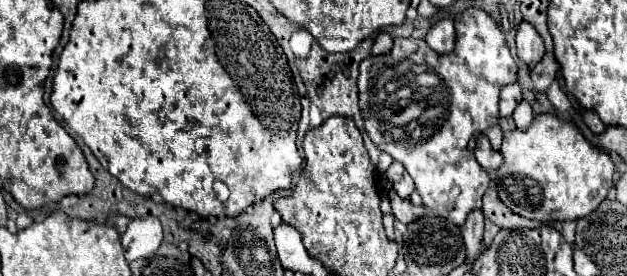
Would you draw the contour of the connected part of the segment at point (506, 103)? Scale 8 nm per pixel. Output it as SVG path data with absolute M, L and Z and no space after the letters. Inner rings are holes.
M509 83L509 85L501 87L501 101L499 101L501 117L509 117L521 101L523 101L523 97L521 97L521 89L517 83Z

